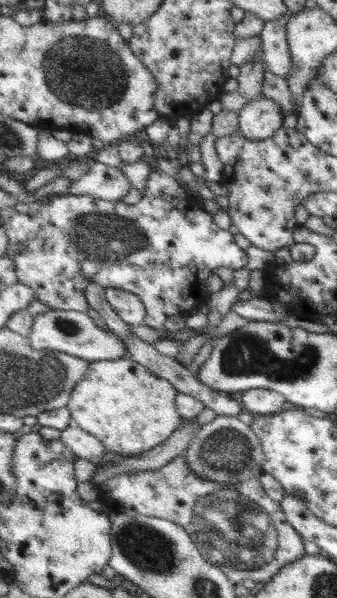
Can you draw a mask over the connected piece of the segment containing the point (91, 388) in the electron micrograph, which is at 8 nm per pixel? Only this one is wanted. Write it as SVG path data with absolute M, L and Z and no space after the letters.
M130 357L92 361L88 376L80 381L68 402L74 424L95 435L109 451L131 457L154 449L183 423L176 405L179 391Z

